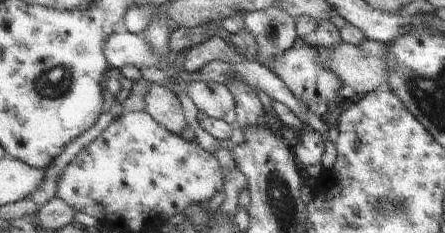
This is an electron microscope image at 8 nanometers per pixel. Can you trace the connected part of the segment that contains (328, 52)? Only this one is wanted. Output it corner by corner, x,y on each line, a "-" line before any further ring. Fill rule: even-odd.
368,38
360,43
358,46
350,42
344,42
343,40
338,43
335,47
317,47
317,51
321,58
321,64
324,67
327,67
332,72
336,72
338,78
342,80
343,86
350,86
355,94
370,94
371,92
377,91
380,88
388,87
388,71
387,66
385,65
385,52
389,44
381,43
380,41
370,41

